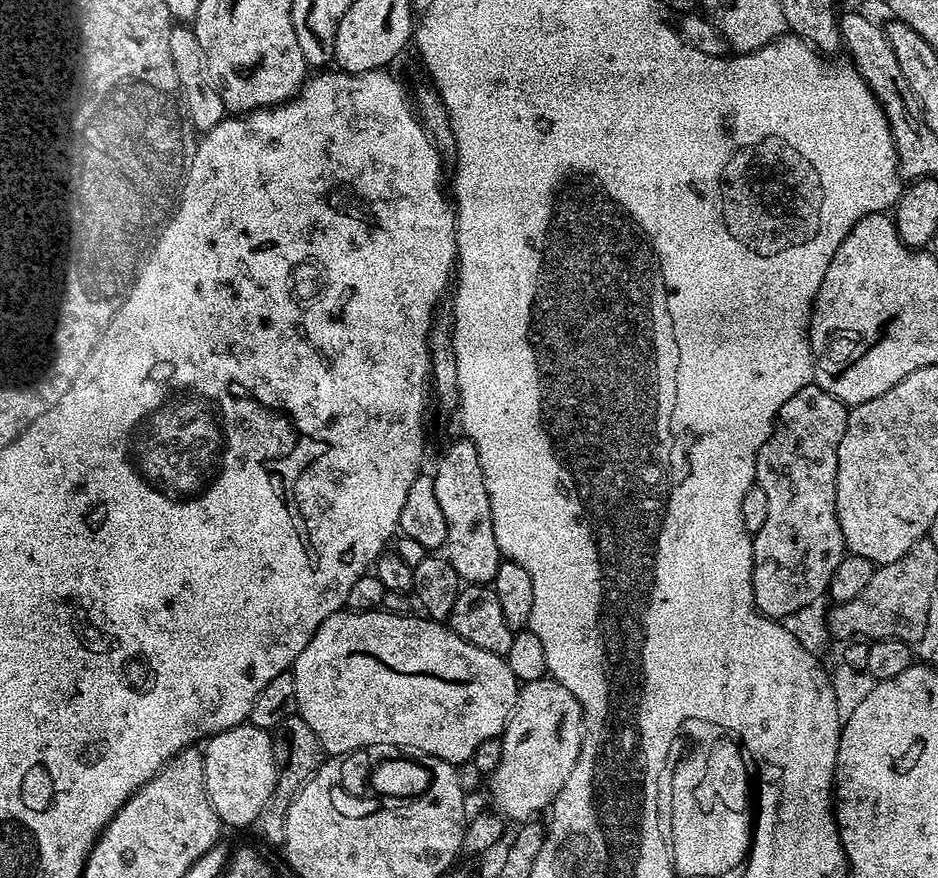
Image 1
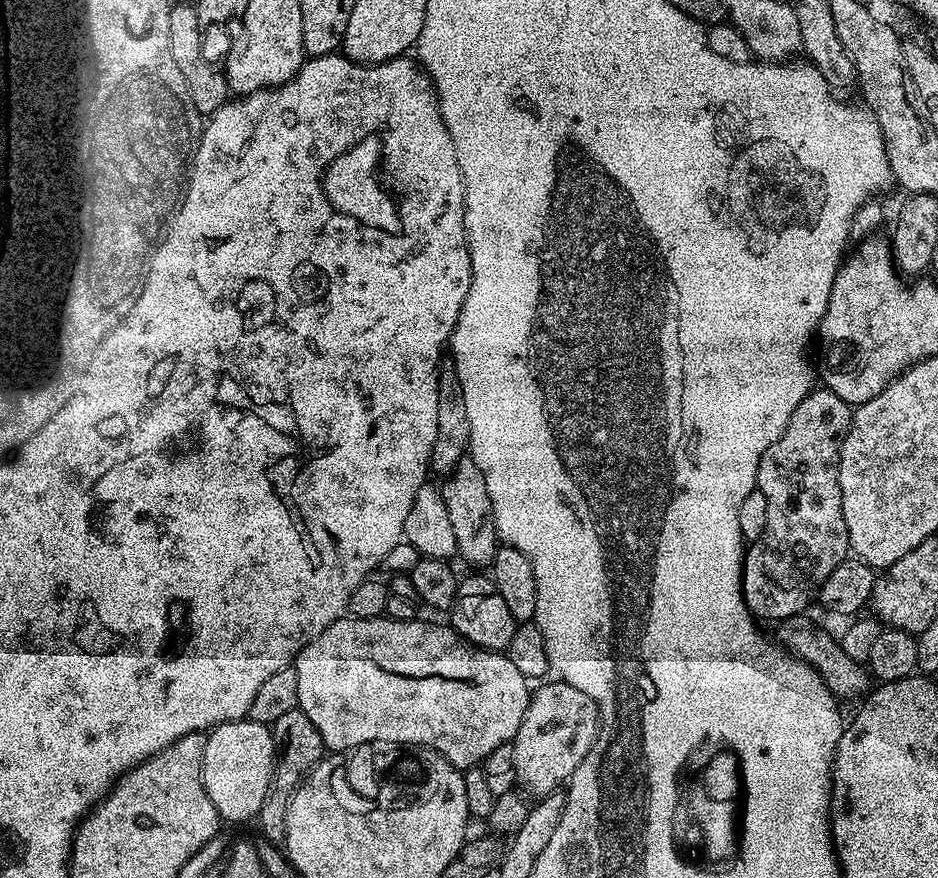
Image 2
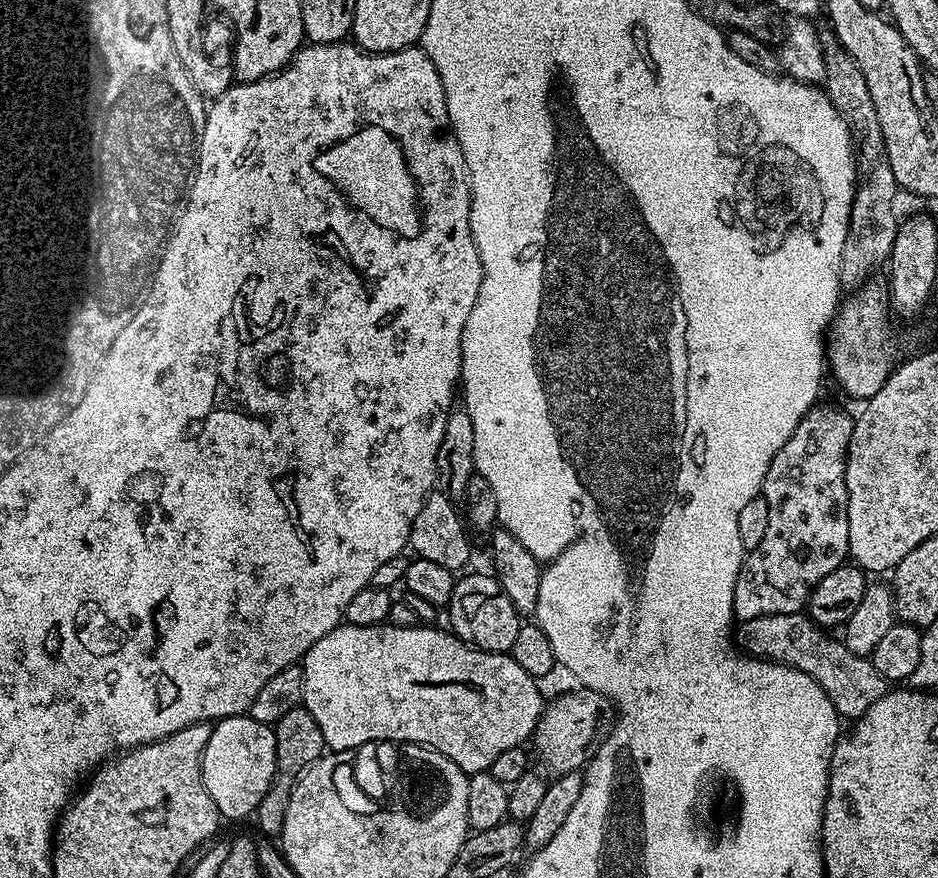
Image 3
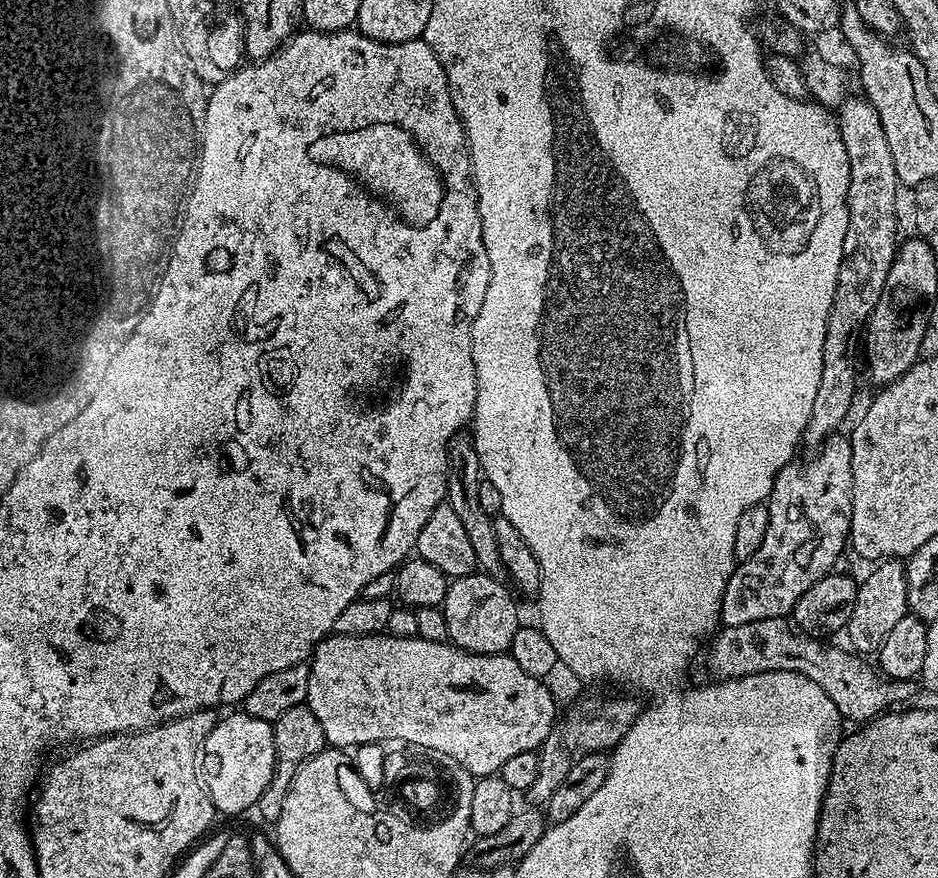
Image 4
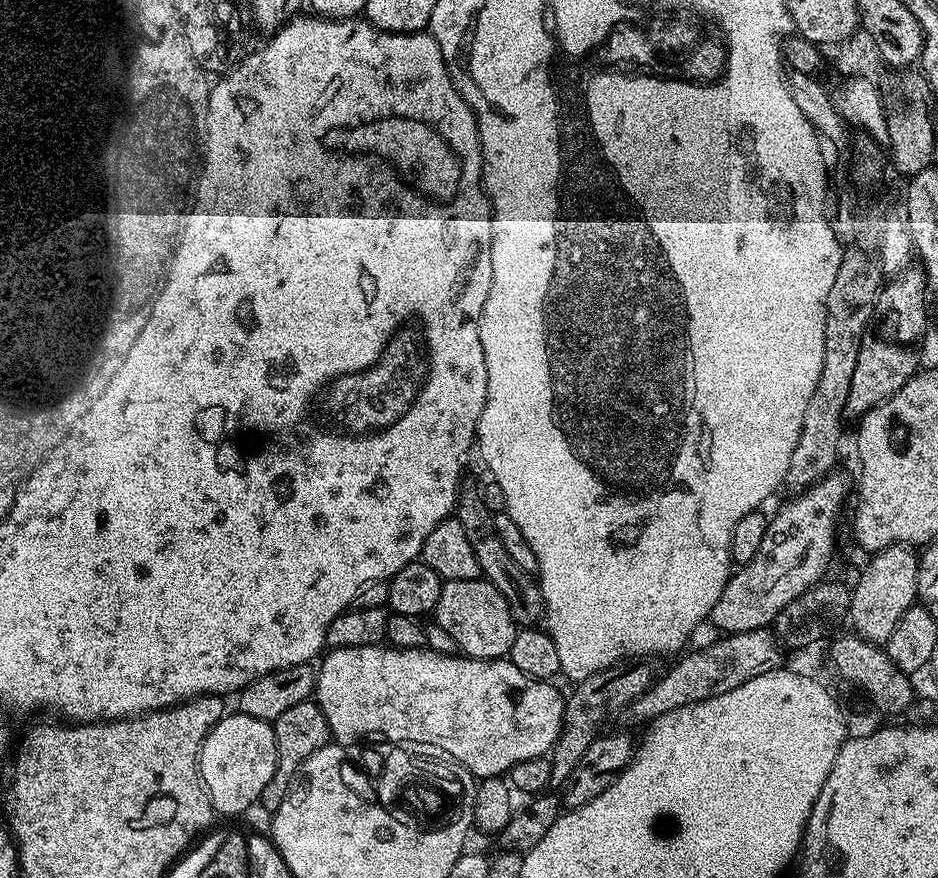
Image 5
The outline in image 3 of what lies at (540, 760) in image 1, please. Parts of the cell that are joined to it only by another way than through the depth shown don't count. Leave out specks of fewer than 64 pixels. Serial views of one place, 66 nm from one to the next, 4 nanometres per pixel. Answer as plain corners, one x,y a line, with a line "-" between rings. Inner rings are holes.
577,687
577,692
564,692
547,701
540,715
540,724
534,733
534,745
540,760
556,776
567,772
580,772
596,755
597,748
604,743
614,723
614,705
601,692

